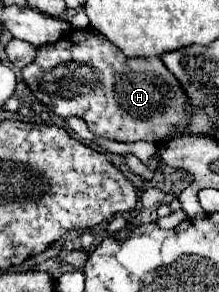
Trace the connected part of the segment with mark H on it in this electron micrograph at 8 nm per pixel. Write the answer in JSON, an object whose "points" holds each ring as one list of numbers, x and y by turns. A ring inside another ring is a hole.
{"points":[[71,29,59,41,39,47,35,61,21,69,21,77,35,95,35,99,57,117,63,119,73,115,81,117,91,133,123,143,135,143,135,141,165,143,165,139,173,135,175,125,179,125,179,121,185,121,189,117,181,83,163,65,159,57,127,59,107,37,103,37,95,29,83,29,83,31]]}

